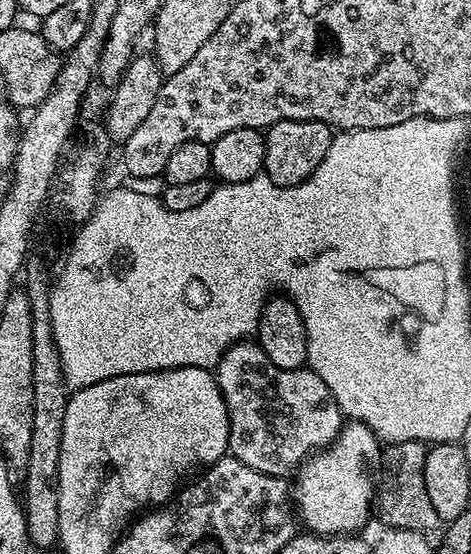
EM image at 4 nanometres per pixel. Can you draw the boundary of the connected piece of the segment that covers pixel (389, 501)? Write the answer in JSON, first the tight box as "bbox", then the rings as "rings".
{"bbox":[375,440,442,534],"rings":[[[412,440],[411,442],[399,442],[398,444],[389,444],[383,452],[383,465],[385,469],[380,469],[379,472],[379,483],[375,488],[375,512],[381,515],[381,520],[385,523],[386,529],[390,528],[402,528],[403,530],[415,530],[416,532],[423,532],[426,534],[433,534],[433,531],[442,523],[439,518],[439,514],[435,514],[435,506],[431,506],[431,497],[427,495],[427,482],[423,482],[423,462],[427,462],[427,454],[429,453],[430,445],[424,440]]]}

